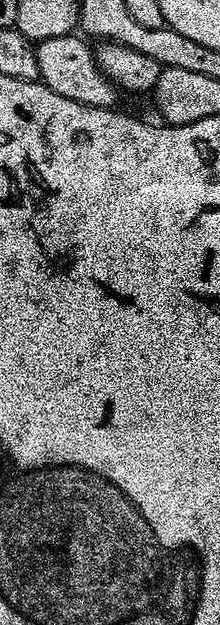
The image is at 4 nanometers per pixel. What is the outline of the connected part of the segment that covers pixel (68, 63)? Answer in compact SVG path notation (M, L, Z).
M69 33L56 35L56 39L44 39L34 46L38 80L64 99L76 99L76 103L91 105L97 109L112 109L119 103L120 90L100 71L94 49L86 46L81 36Z

